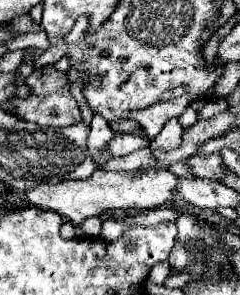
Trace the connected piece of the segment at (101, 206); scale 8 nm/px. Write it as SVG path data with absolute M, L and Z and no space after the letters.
M94 170L92 176L84 180L62 180L58 184L40 184L36 188L26 190L26 198L30 204L54 210L60 216L66 216L74 228L78 230L82 220L88 216L100 216L110 210L150 210L158 208L166 202L172 202L174 196L174 182L176 176L168 170L148 170L148 172L108 172L108 170Z

